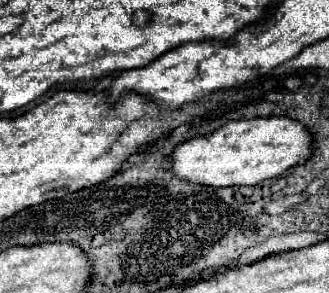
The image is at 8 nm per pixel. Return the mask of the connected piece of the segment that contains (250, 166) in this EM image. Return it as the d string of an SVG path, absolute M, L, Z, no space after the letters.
M258 117L228 121L224 127L210 135L198 135L178 143L168 157L168 171L182 181L232 187L232 185L258 185L274 179L296 163L304 163L310 155L312 137L304 125L288 117Z

